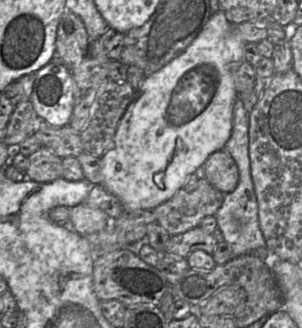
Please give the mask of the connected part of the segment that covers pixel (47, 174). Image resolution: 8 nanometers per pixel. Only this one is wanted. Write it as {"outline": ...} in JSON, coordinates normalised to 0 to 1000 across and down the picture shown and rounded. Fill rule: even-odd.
{"outline":[[[136,448],[93,476],[96,506],[83,530],[116,555],[169,555],[205,540],[205,482],[156,448]]]}

